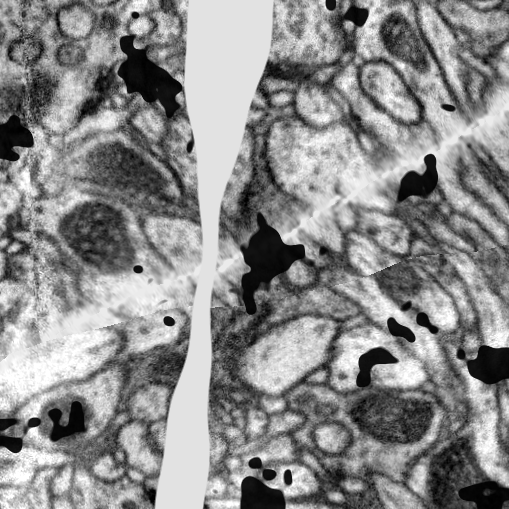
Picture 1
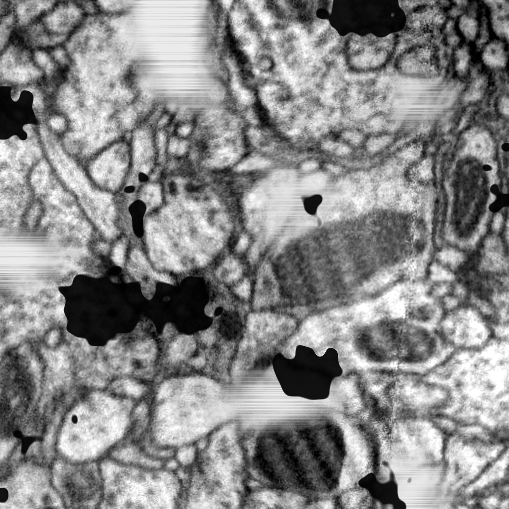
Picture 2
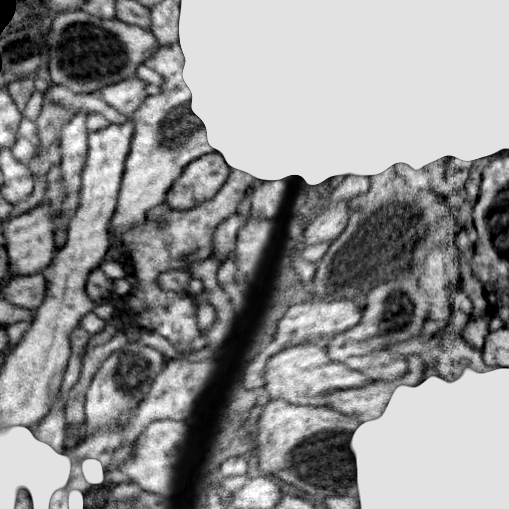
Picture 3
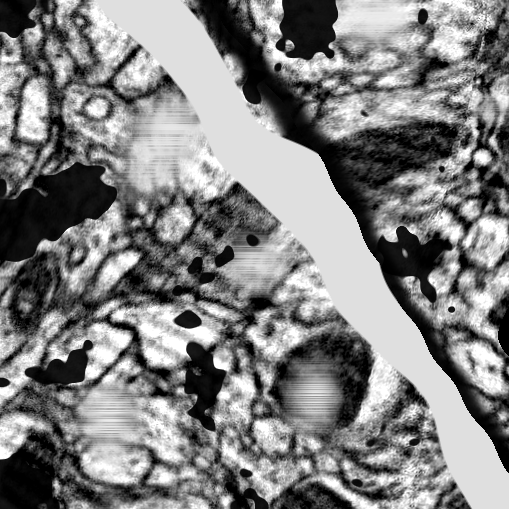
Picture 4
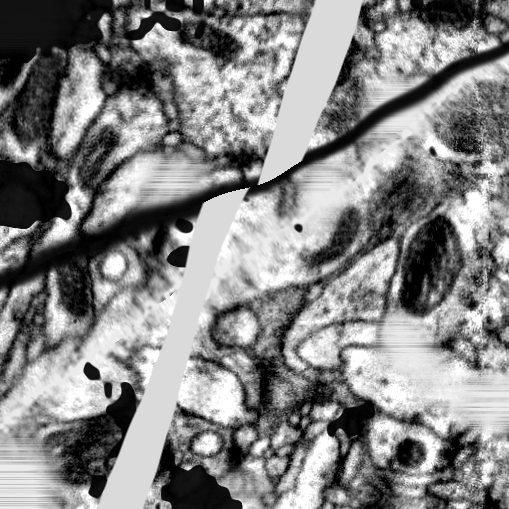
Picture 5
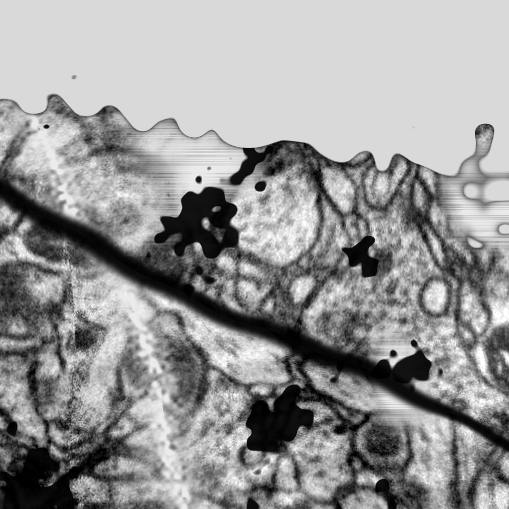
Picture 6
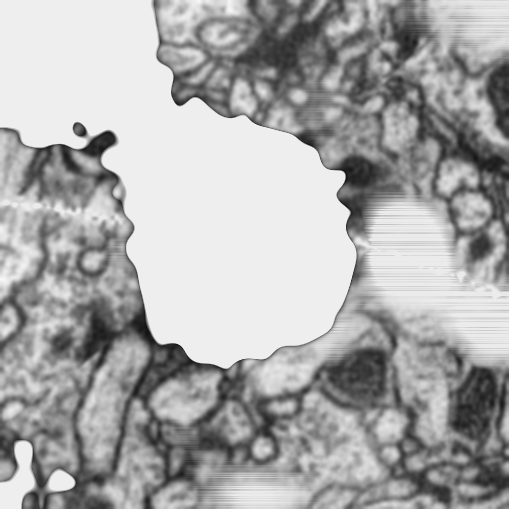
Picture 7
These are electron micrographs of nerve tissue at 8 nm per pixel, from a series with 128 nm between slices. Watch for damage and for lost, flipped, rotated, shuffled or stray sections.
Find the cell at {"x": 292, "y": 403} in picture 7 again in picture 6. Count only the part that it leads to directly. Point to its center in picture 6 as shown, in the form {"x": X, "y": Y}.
{"x": 260, "y": 391}

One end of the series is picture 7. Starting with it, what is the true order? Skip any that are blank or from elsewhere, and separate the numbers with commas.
7, 6, 2, 4, 3, 1, 5

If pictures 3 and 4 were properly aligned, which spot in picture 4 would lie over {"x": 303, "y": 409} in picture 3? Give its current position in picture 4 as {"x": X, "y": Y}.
{"x": 298, "y": 330}

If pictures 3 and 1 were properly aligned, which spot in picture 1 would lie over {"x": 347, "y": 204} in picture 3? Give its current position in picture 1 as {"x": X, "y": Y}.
{"x": 151, "y": 129}

